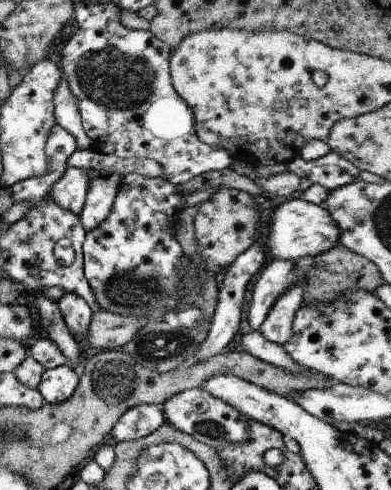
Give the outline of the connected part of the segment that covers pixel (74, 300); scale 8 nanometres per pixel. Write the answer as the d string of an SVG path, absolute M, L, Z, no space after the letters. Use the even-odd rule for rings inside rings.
M68 292L58 300L58 306L82 354L86 356L92 353L93 349L89 344L89 326L95 312L80 295Z

